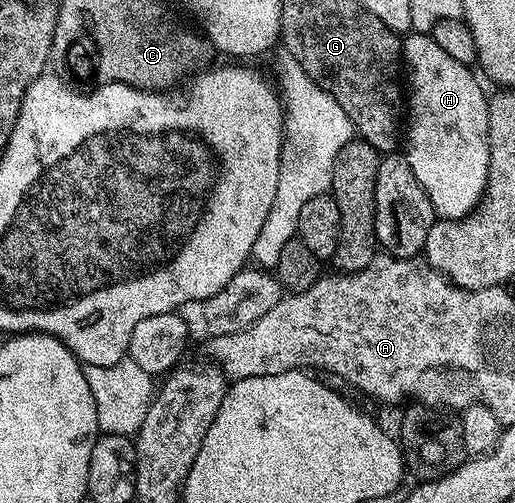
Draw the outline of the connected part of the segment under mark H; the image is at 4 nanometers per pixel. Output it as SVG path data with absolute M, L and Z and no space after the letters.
M407 34L402 39L402 54L408 68L409 119L404 143L410 148L405 148L406 160L408 165L412 165L412 173L416 173L416 181L420 181L424 193L428 193L435 216L463 219L482 202L490 173L487 92L482 92L477 77L470 72L473 70L467 64L456 61L445 49L436 45L433 34Z

